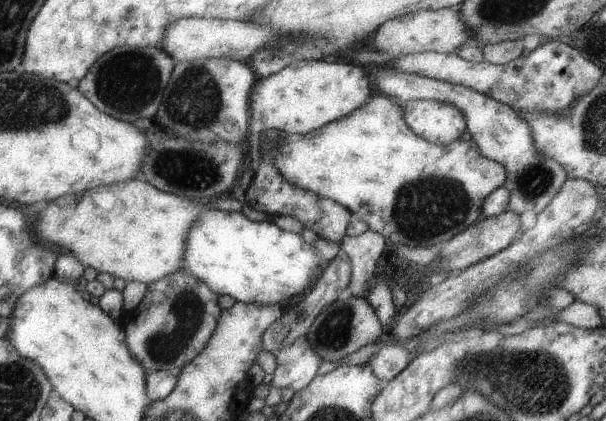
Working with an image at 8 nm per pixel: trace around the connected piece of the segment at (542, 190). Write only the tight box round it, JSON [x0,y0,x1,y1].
[376,66,569,215]

